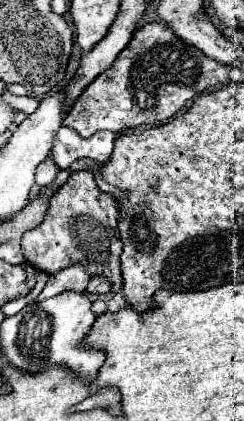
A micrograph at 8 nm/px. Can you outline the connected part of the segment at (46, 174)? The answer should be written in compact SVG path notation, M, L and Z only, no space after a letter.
M45 158L45 160L35 168L35 182L37 182L39 186L47 186L47 184L53 182L55 174L57 174L55 162L53 162L51 158Z

